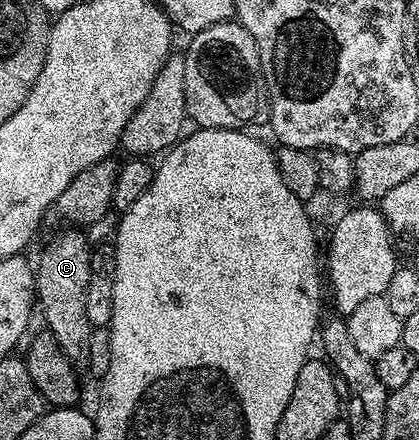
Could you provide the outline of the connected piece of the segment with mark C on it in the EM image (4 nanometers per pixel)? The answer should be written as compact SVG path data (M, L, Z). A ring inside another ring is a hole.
M71 227L68 233L59 233L43 249L35 269L35 296L38 308L43 308L46 332L52 333L61 343L61 349L71 361L86 362L92 326L85 313L85 295L89 291L92 242L87 242L86 232Z

